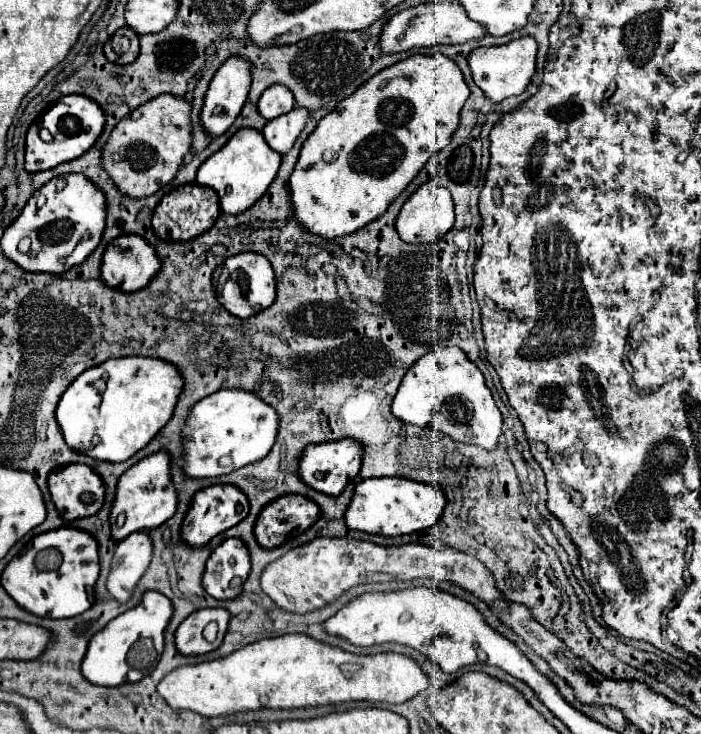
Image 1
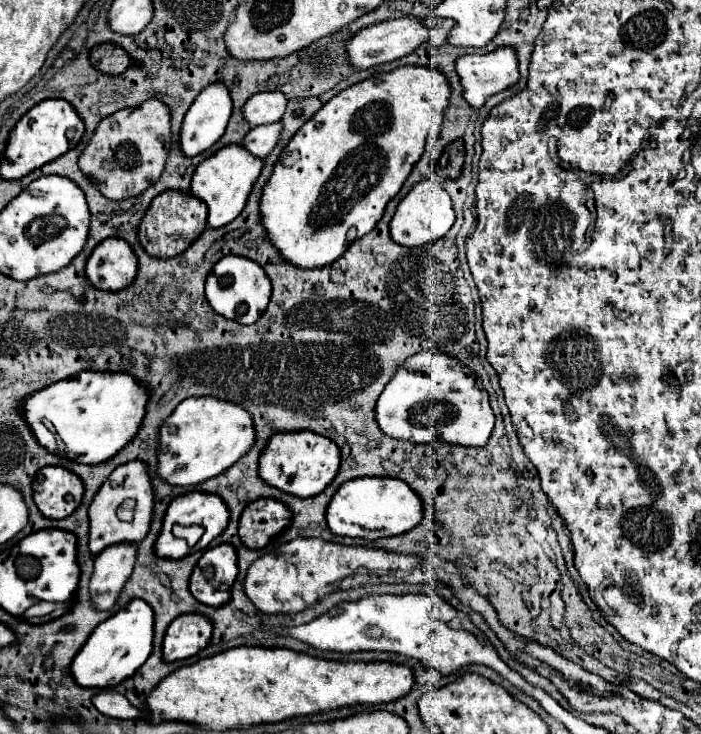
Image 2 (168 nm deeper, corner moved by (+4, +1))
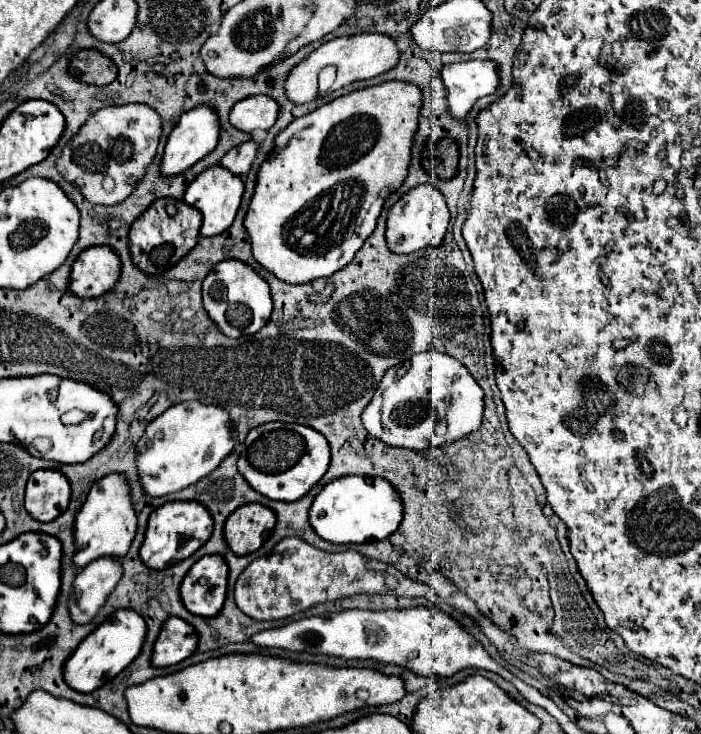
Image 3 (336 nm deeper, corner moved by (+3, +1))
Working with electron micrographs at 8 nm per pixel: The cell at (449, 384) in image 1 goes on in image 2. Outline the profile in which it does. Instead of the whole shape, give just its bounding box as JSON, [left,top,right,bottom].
[376,350,494,446]

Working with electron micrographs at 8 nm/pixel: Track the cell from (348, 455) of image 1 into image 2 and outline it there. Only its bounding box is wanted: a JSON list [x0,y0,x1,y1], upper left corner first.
[258,432,340,498]

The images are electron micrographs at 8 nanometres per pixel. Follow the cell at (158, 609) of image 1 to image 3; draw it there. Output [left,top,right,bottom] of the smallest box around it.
[63,608,147,694]

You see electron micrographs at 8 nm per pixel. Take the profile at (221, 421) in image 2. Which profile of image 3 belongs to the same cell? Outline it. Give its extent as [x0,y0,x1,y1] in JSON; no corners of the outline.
[137,400,235,496]

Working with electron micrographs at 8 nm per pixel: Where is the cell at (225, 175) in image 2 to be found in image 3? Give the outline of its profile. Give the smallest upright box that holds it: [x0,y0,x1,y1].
[185,164,245,236]

